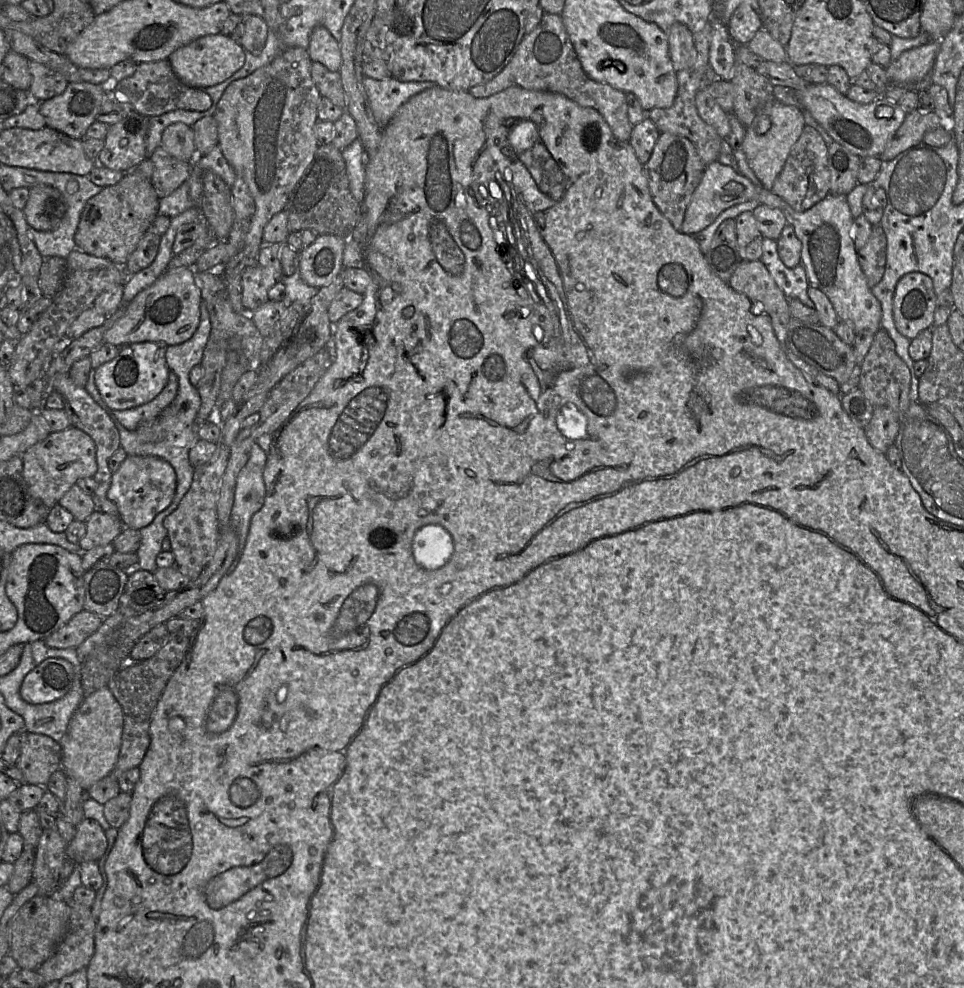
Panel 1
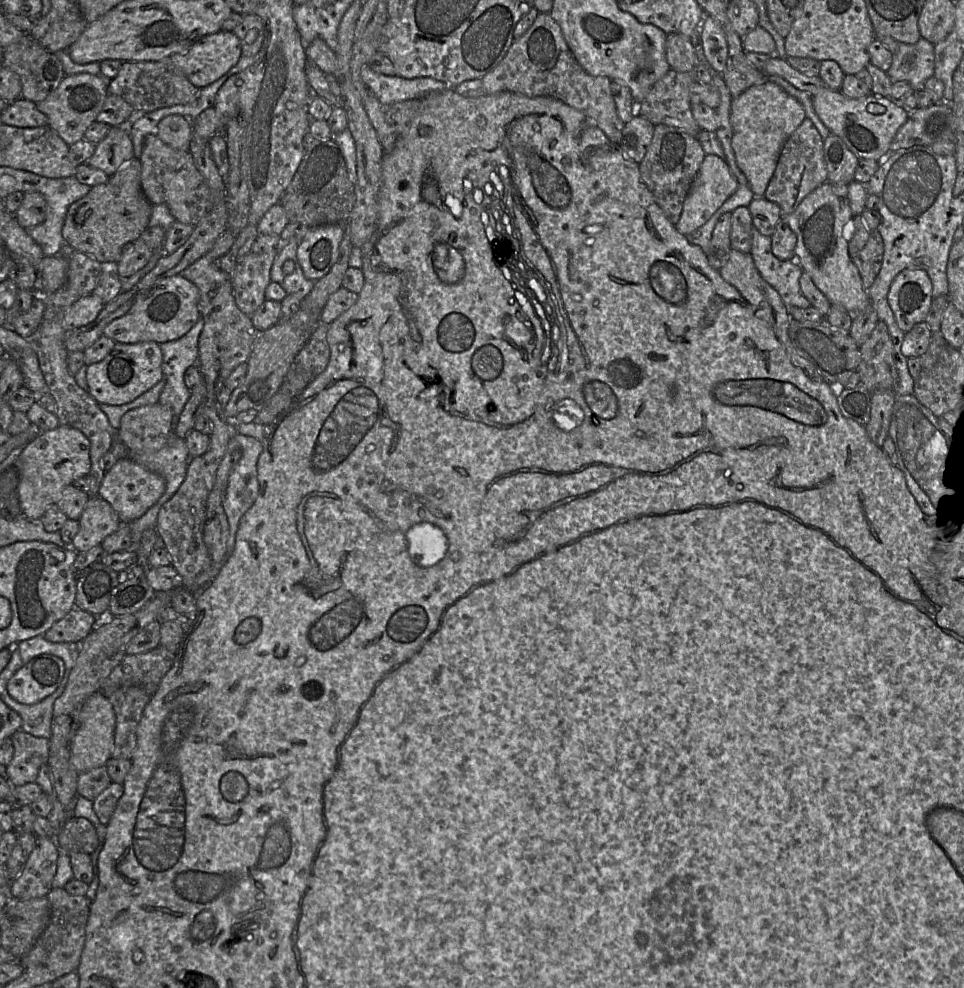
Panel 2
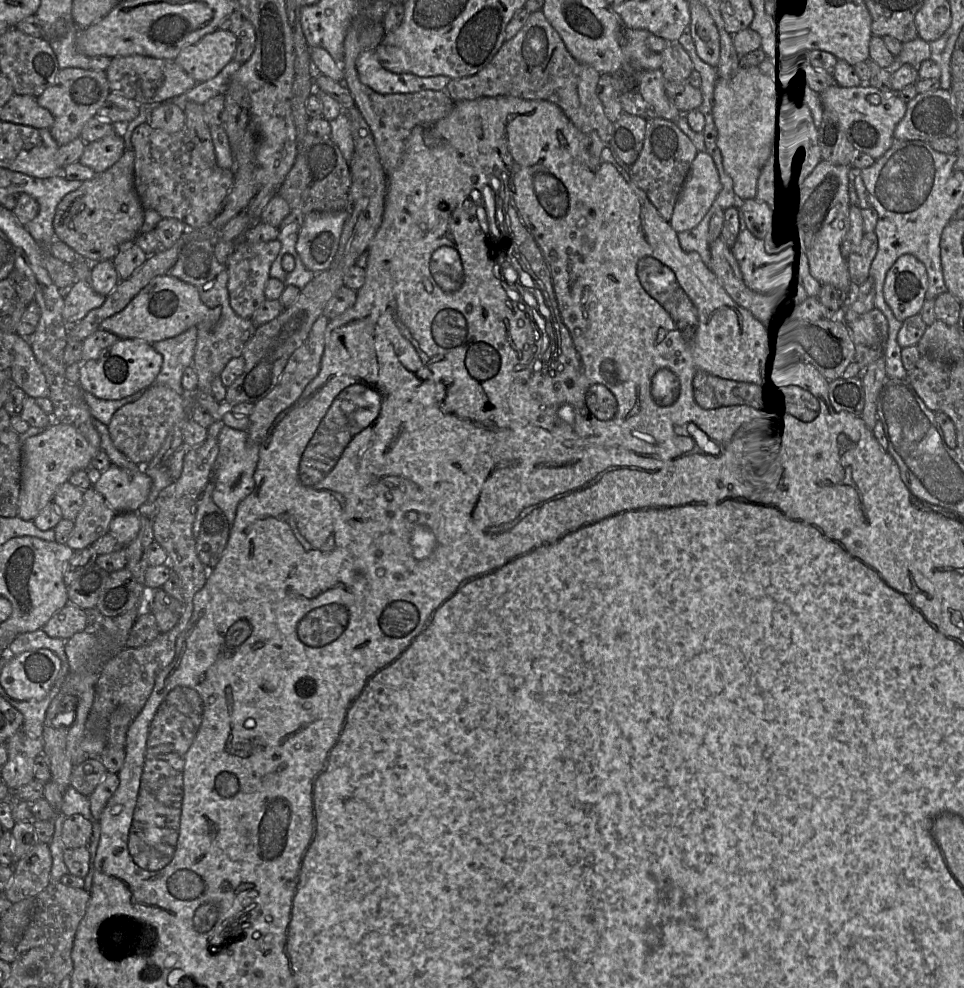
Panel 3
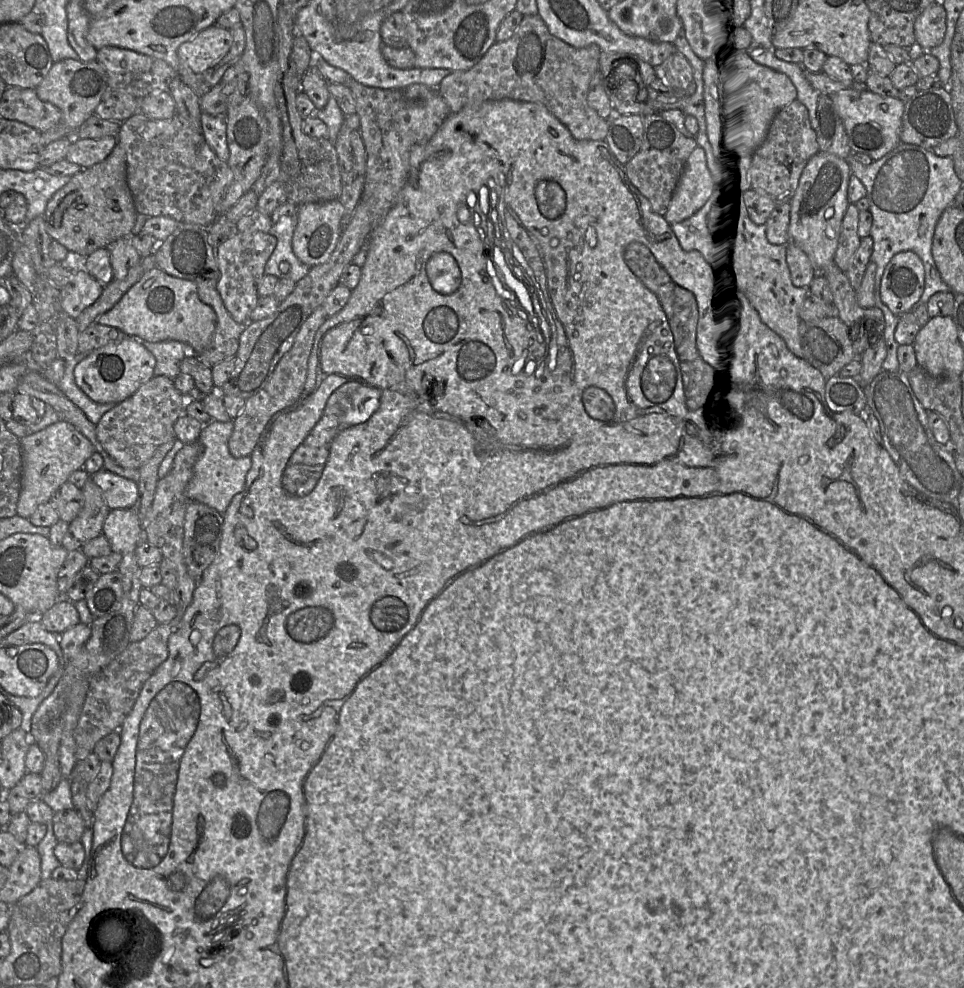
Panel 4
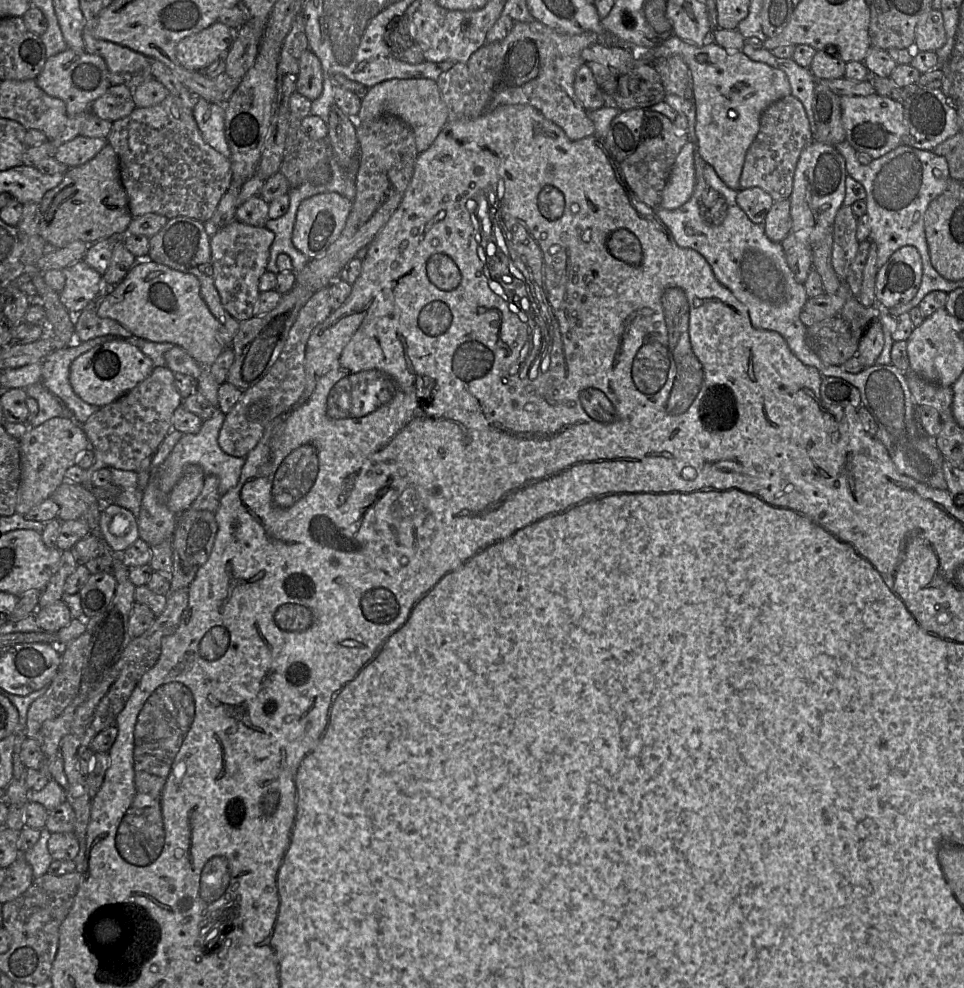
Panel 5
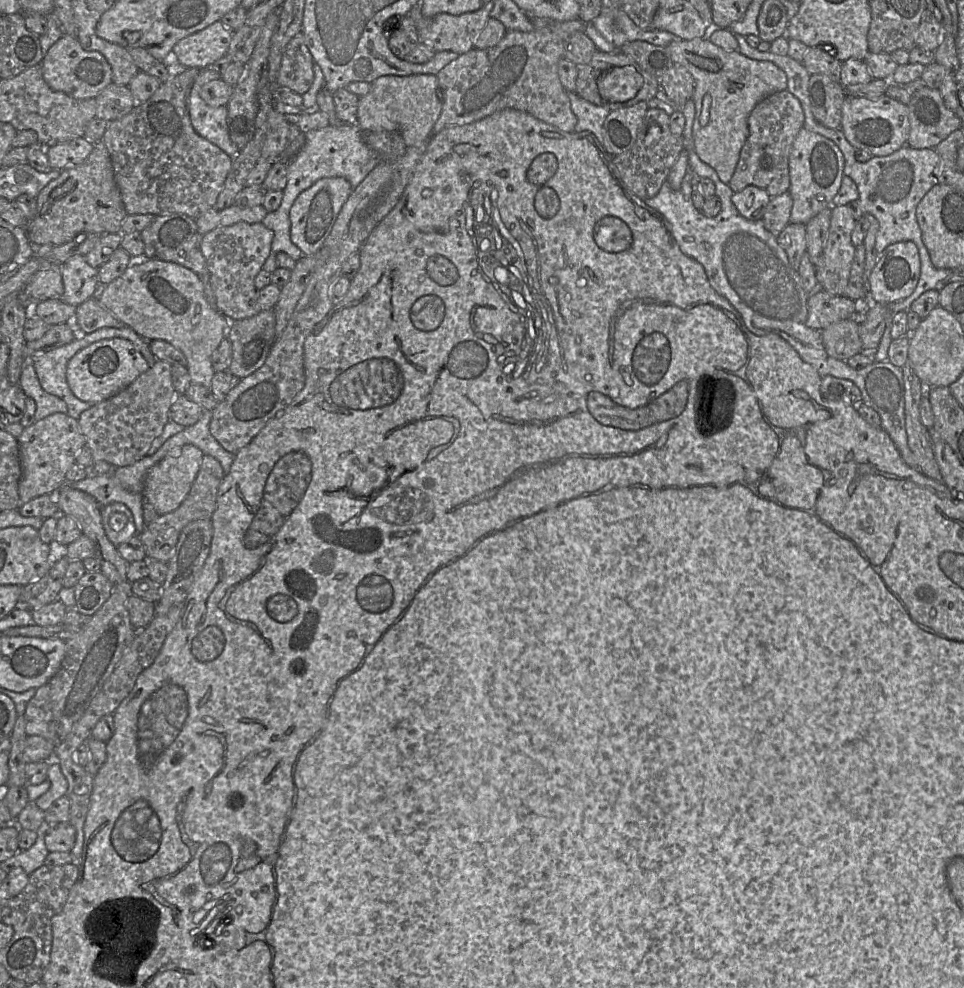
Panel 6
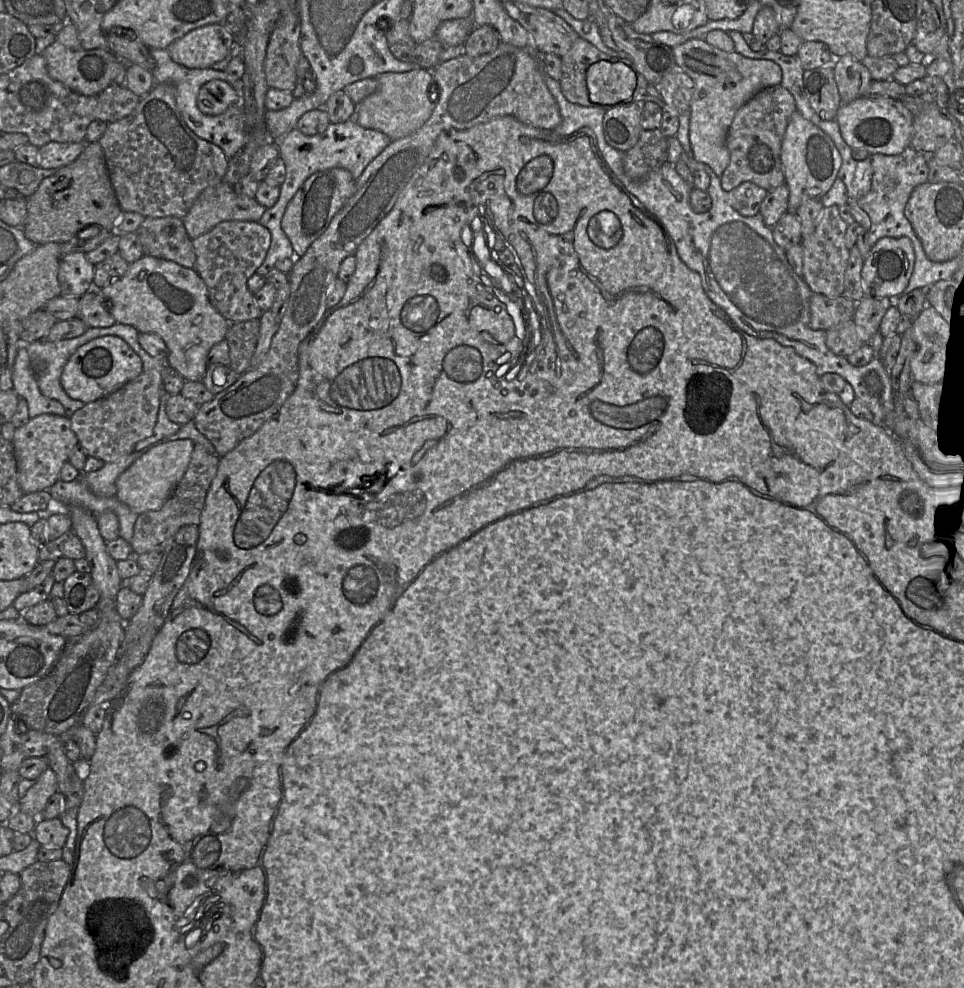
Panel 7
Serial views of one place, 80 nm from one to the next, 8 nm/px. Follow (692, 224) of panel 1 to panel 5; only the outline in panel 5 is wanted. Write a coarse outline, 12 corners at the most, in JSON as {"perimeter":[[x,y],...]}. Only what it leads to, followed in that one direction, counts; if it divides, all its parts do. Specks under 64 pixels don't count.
{"perimeter":[[695,143],[679,152],[663,190],[668,210],[690,200]]}

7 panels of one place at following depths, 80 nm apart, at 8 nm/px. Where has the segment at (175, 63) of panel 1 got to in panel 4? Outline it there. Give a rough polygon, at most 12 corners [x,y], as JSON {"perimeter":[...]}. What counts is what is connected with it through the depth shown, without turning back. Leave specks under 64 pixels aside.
{"perimeter":[[214,24],[182,43],[181,63],[202,75],[229,52],[230,29]]}

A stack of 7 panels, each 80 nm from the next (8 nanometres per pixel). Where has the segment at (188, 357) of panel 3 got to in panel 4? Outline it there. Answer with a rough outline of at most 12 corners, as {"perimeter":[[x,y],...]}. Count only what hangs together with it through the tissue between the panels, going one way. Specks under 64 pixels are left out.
{"perimeter":[[136,339],[156,359],[154,375],[174,381],[185,357],[197,356],[186,343]]}

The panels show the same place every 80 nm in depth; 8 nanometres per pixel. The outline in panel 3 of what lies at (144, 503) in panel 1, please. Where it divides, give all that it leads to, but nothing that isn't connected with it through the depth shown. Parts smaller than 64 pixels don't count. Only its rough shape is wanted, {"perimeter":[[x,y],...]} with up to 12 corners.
{"perimeter":[[115,465],[94,488],[116,512],[138,512],[152,479]]}

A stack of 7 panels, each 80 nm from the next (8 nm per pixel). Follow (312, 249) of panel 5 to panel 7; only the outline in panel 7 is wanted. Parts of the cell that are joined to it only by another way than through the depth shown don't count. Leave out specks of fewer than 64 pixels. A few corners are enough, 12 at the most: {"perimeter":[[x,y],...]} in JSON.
{"perimeter":[[344,168],[312,174],[281,220],[302,256],[353,194]]}

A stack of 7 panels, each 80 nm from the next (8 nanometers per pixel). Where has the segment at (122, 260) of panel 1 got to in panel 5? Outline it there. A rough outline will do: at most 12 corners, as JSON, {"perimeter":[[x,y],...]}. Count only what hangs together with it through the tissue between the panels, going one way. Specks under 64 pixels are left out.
{"perimeter":[[107,144],[44,195],[40,234],[63,248],[126,235],[133,217]]}

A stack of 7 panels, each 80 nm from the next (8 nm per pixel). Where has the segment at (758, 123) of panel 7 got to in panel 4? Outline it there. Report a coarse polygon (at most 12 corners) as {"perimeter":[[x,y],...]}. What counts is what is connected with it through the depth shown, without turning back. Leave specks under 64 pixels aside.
{"perimeter":[[806,107],[774,116],[750,186],[776,206],[792,199],[819,151]]}

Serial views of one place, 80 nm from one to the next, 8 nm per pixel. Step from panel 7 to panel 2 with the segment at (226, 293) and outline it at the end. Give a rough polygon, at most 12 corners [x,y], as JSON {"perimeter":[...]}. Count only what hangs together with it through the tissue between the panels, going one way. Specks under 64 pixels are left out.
{"perimeter":[[277,249],[236,260],[232,294],[251,316],[266,300]]}

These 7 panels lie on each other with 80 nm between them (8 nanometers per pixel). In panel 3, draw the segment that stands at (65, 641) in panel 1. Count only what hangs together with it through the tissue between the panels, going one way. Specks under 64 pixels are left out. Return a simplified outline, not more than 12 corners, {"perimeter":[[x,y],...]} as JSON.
{"perimeter":[[68,602],[42,629],[67,640],[90,628],[86,611]]}

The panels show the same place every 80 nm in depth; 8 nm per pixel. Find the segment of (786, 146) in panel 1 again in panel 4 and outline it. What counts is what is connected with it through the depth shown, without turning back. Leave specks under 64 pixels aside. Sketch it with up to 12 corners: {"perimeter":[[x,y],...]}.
{"perimeter":[[747,53],[704,59],[706,134],[729,191],[776,113],[796,99],[785,74]]}

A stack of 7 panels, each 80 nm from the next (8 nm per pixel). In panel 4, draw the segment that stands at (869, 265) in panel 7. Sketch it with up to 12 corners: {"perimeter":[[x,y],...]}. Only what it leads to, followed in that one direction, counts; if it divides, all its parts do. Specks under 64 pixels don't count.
{"perimeter":[[912,251],[892,257],[882,302],[897,317],[910,312],[925,284]]}

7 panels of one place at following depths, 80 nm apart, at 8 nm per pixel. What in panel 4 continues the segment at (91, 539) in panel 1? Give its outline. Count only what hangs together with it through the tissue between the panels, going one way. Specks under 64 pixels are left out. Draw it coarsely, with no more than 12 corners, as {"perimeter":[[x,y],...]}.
{"perimeter":[[90,476],[84,506],[69,523],[61,546],[81,549],[102,534],[110,512]]}

